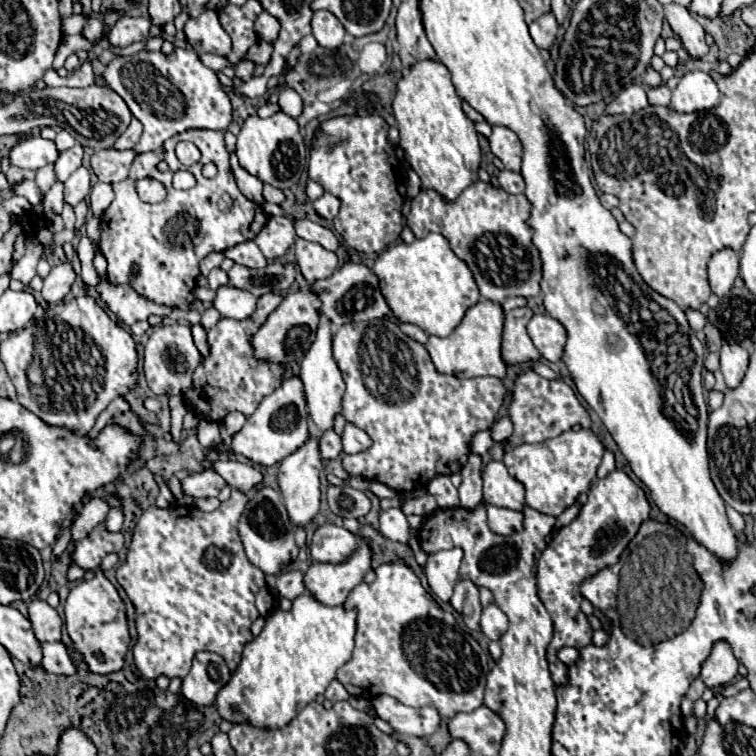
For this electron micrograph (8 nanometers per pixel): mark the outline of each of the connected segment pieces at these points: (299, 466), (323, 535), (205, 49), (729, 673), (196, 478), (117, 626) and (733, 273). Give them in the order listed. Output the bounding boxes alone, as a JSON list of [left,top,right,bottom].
[[279,434,323,526],[311,524,357,564],[185,10,231,56],[701,642,737,690],[181,468,225,498],[65,572,131,676],[709,250,739,296]]

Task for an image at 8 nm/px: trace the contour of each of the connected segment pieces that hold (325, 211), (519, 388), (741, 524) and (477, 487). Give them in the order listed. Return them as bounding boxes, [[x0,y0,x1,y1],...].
[[313,192,339,220],[505,370,591,450],[727,506,745,534],[459,454,483,508]]

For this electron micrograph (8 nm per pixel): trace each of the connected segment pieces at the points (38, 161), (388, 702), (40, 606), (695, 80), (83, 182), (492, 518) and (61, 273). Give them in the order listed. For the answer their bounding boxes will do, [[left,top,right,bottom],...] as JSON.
[[7,136,59,170],[373,694,441,738],[29,598,63,642],[671,70,719,112],[65,168,91,206],[487,504,523,536],[41,262,75,302]]

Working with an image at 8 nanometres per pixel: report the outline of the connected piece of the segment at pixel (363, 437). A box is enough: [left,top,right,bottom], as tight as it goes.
[343,424,371,454]

